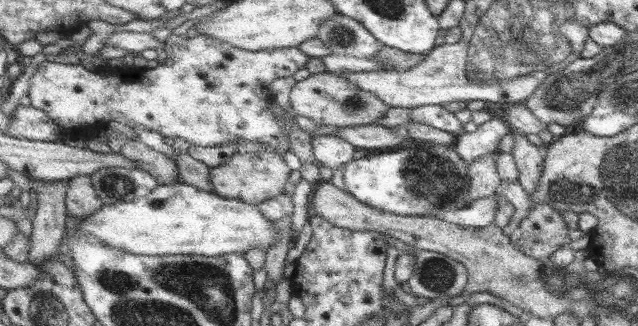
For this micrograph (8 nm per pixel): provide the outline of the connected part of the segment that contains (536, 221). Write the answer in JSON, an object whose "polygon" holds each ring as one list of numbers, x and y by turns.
{"polygon":[[545,204,532,206,528,217,510,236,515,248,531,258,550,258,569,243,569,228,561,212]]}

